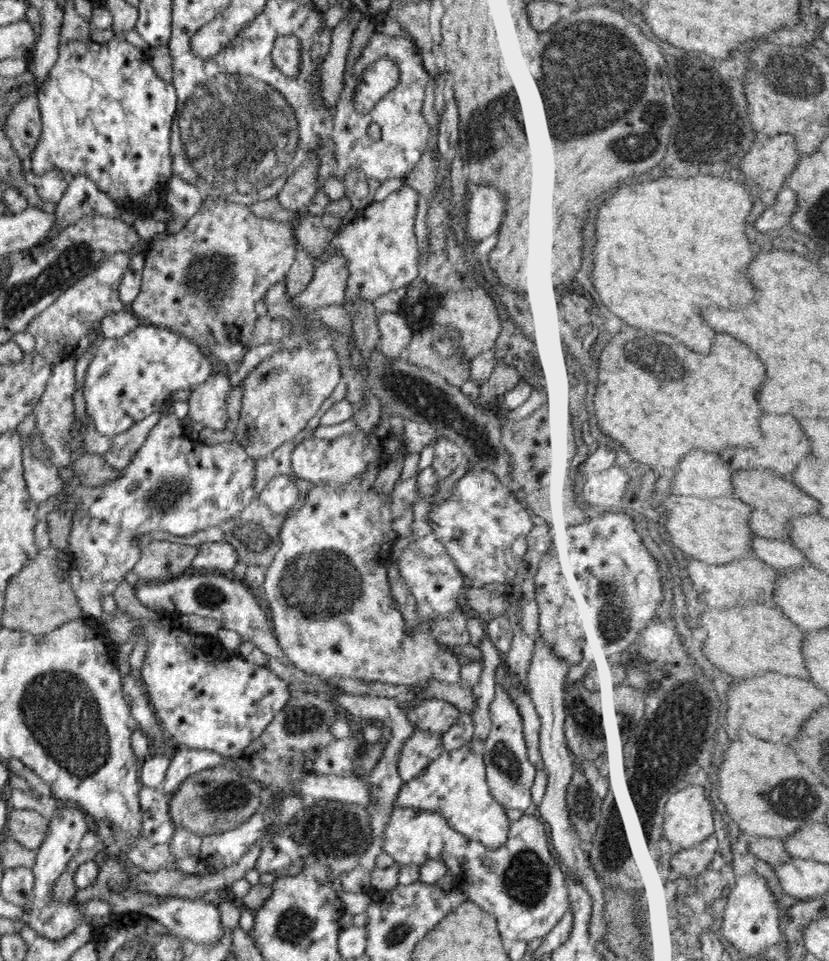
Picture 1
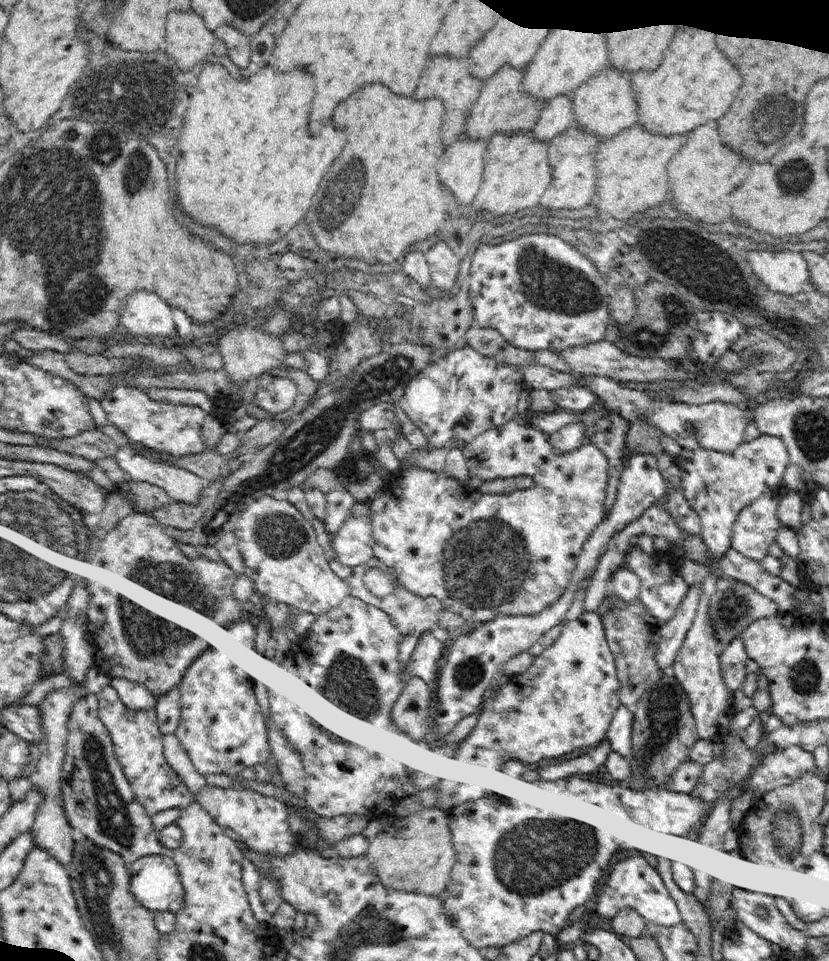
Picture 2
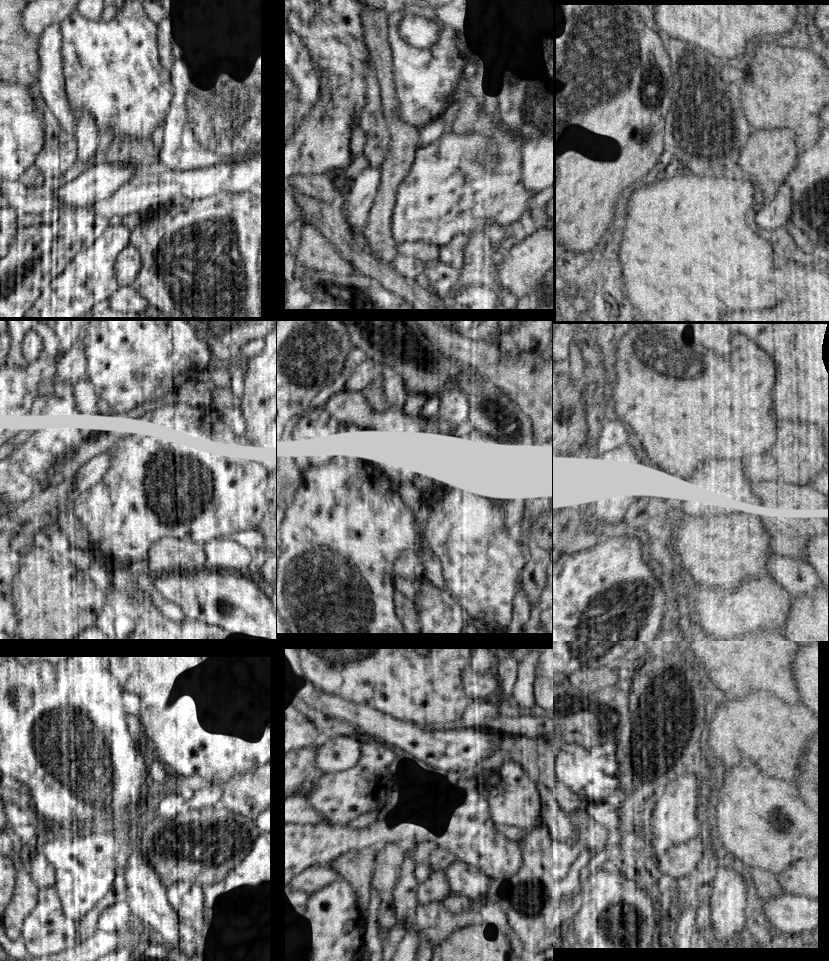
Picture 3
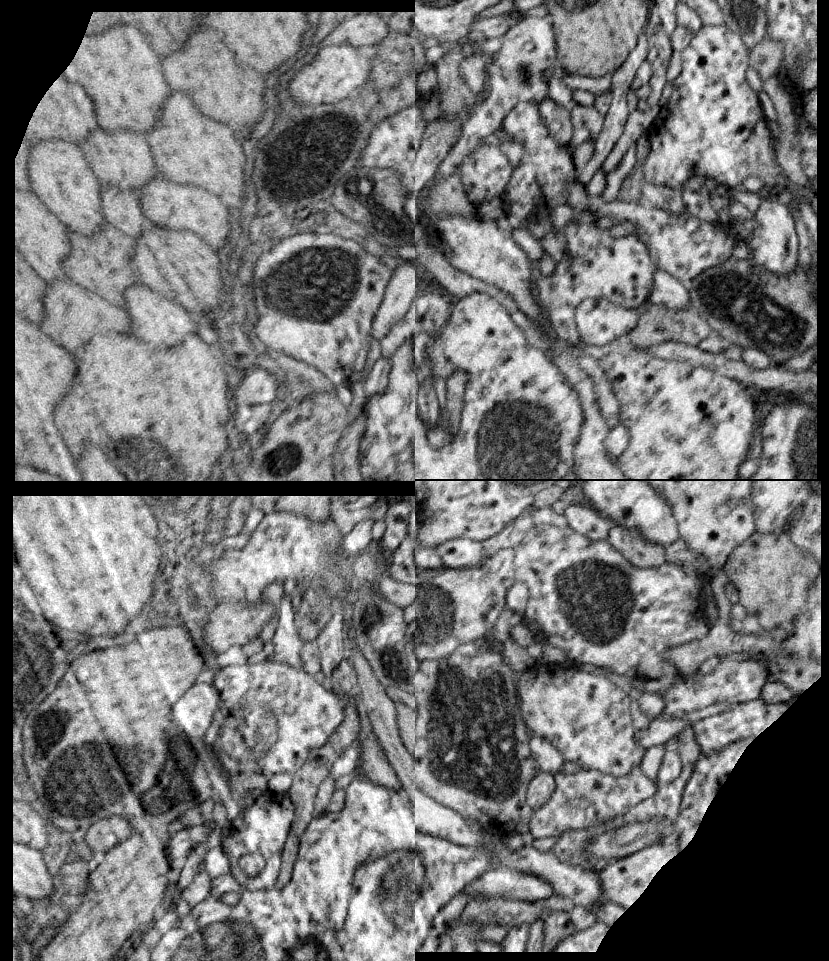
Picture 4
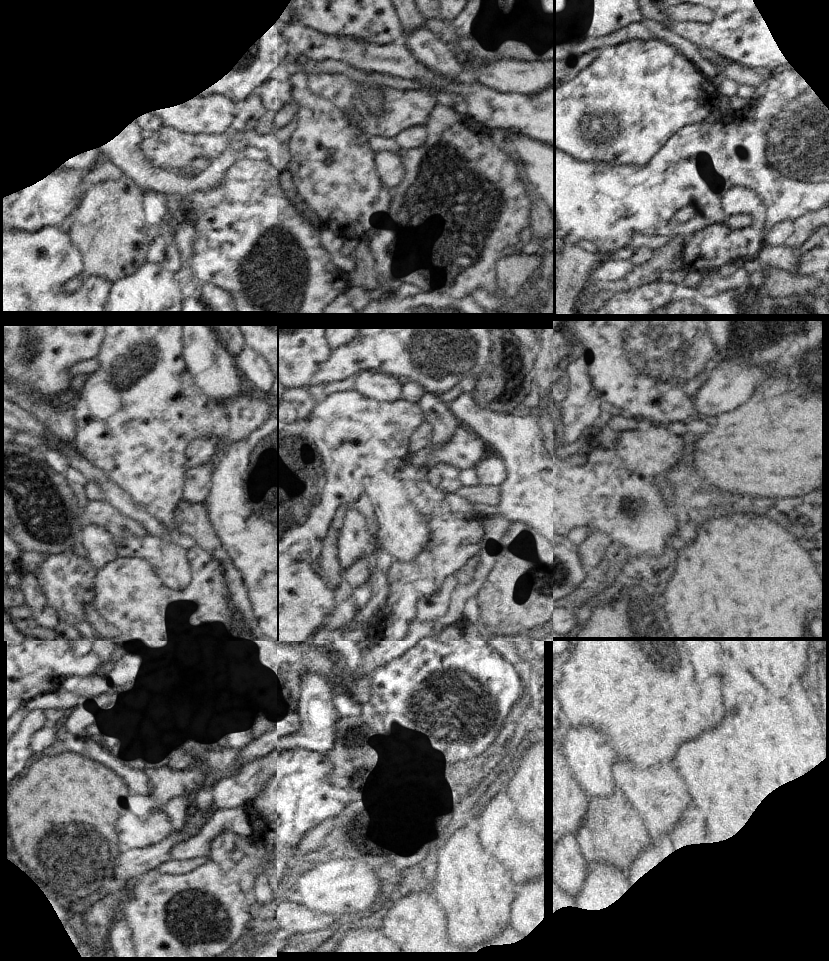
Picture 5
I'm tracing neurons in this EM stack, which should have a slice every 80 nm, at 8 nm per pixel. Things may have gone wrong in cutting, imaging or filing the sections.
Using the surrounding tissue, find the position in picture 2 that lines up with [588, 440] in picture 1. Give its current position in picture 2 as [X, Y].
[399, 286]

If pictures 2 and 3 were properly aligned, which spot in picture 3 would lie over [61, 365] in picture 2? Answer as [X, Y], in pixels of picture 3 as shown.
[468, 103]

